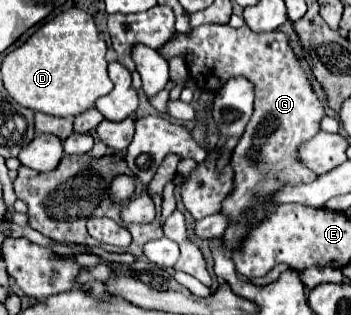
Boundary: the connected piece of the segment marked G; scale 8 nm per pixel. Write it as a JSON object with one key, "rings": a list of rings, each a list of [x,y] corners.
{"rings":[[[202,24],[186,34],[174,34],[158,54],[166,60],[176,56],[184,58],[192,80],[208,92],[218,92],[228,78],[234,76],[244,76],[254,84],[254,114],[232,152],[232,192],[224,198],[220,210],[220,214],[228,216],[228,226],[220,240],[226,250],[234,252],[250,230],[274,212],[274,198],[282,186],[298,186],[316,178],[316,174],[300,162],[298,148],[320,132],[320,122],[326,116],[324,102],[316,96],[288,34],[280,30],[254,34],[246,24],[242,28]]]}

